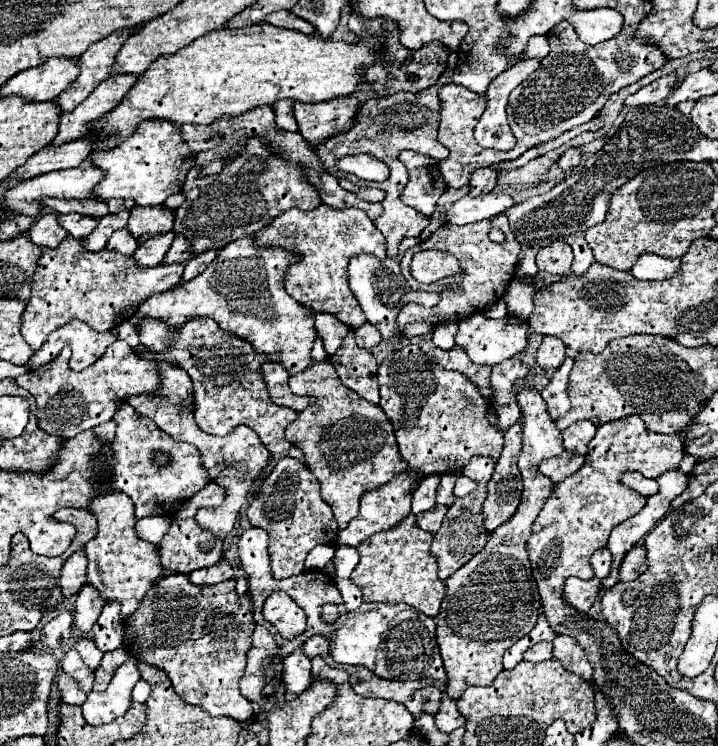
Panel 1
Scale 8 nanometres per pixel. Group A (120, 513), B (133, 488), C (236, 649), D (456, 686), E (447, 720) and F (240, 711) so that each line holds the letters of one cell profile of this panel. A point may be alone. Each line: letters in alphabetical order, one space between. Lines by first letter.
A
B
C F
D
E

